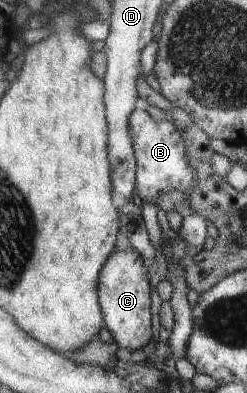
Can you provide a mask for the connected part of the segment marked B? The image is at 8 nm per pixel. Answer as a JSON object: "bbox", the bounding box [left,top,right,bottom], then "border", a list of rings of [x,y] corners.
{"bbox":[127,108,195,204],"border":[[[133,108],[127,118],[127,130],[131,134],[132,153],[135,157],[135,190],[143,204],[154,204],[159,194],[177,190],[189,194],[195,182],[195,170],[185,158],[185,144],[179,130],[168,121],[153,122],[153,118],[140,108]]]}

